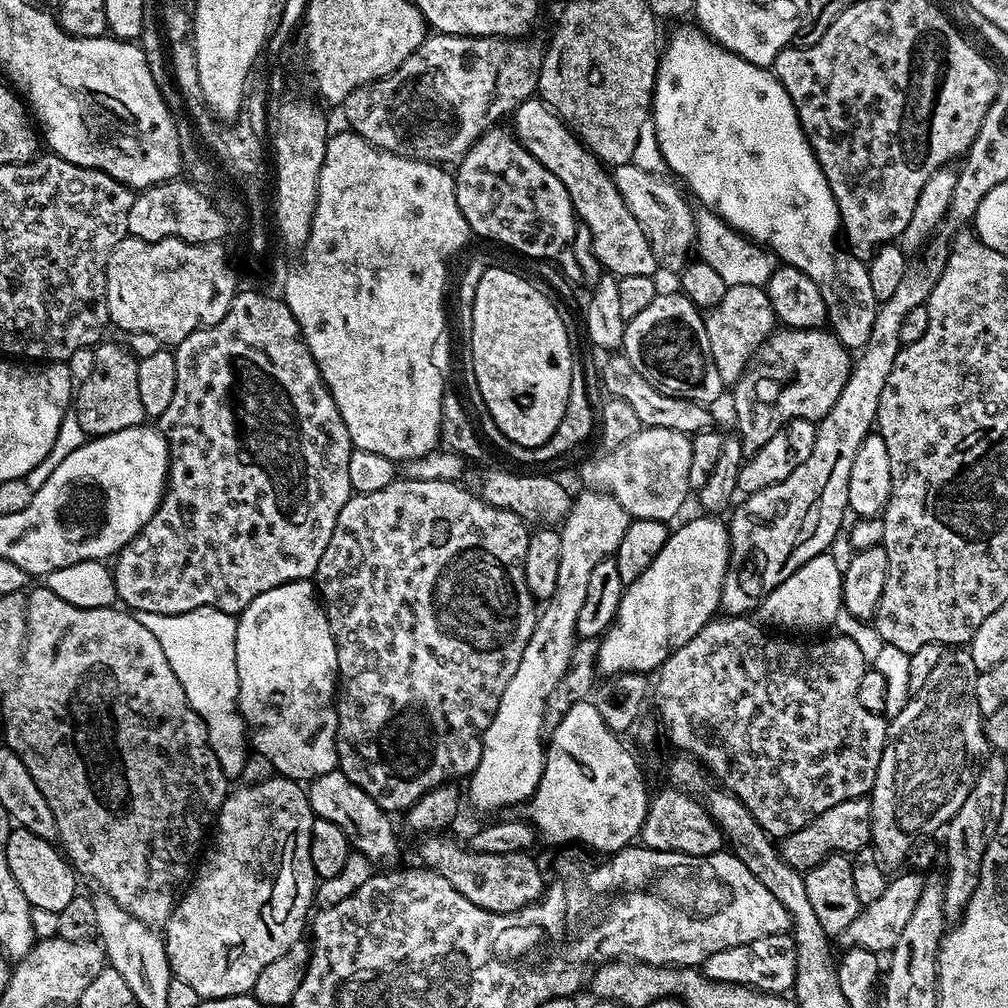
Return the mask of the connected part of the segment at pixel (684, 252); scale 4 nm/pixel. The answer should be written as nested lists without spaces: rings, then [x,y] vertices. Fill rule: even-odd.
[[[633,163],[619,164],[612,173],[627,208],[643,227],[659,267],[669,268],[672,274],[679,273],[680,269],[689,263],[696,241],[695,211],[680,194],[681,189],[675,183],[672,185],[664,180],[665,177],[643,170]]]

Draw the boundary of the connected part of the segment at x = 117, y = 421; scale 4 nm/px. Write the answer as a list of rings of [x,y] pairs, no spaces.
[[[123,343],[95,345],[90,378],[79,381],[74,392],[74,414],[85,437],[105,436],[145,423],[142,397],[138,395],[139,359]]]

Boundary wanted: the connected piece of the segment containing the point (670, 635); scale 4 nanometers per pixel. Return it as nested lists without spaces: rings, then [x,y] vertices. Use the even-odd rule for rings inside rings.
[[[712,514],[699,515],[686,521],[677,532],[676,529],[669,531],[666,546],[658,550],[658,558],[646,566],[645,572],[633,584],[625,587],[612,625],[599,637],[596,666],[604,676],[615,676],[618,672],[655,673],[674,650],[686,646],[686,642],[690,642],[690,638],[694,638],[694,634],[721,611],[722,582],[726,578],[732,543],[723,519]]]

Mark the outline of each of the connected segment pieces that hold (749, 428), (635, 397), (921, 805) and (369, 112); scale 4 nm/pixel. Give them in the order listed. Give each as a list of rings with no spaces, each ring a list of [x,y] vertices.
[[[785,327],[773,331],[731,389],[732,408],[736,411],[735,431],[745,453],[757,452],[762,446],[766,446],[766,442],[770,442],[770,438],[774,438],[774,434],[778,434],[778,430],[782,430],[782,426],[792,420],[821,420],[832,409],[834,402],[838,402],[838,394],[842,394],[849,376],[852,375],[853,363],[853,353],[844,348],[831,331]]]
[[[608,354],[604,365],[600,368],[600,380],[609,397],[624,399],[627,405],[638,414],[638,422],[645,428],[661,428],[662,430],[678,430],[685,434],[707,432],[713,427],[712,411],[707,404],[699,404],[693,400],[683,400],[677,396],[667,396],[660,392],[622,354]]]
[[[948,650],[945,651],[944,657],[938,662],[938,666],[934,666],[934,670],[930,673],[930,678],[926,678],[926,683],[922,686],[922,690],[911,693],[911,699],[901,713],[890,720],[888,726],[888,741],[882,750],[882,762],[878,762],[878,774],[876,781],[870,793],[872,801],[872,842],[871,847],[876,849],[876,853],[880,855],[880,862],[885,866],[893,866],[892,864],[903,865],[907,858],[907,850],[910,849],[913,836],[920,833],[936,834],[945,827],[947,821],[955,815],[959,807],[962,806],[970,793],[971,787],[974,786],[976,775],[980,768],[985,764],[985,759],[989,755],[990,747],[987,738],[984,736],[984,719],[978,710],[978,702],[976,701],[976,677],[978,673],[974,666],[974,658],[971,651],[968,650]]]
[[[429,35],[428,39],[422,42],[422,46],[418,46],[418,50],[414,50],[414,54],[410,54],[410,58],[406,58],[406,62],[402,62],[402,66],[398,66],[398,70],[394,70],[388,76],[383,76],[380,80],[375,80],[373,84],[358,86],[358,90],[354,90],[345,98],[342,111],[344,111],[345,118],[348,119],[347,127],[358,133],[366,142],[370,142],[375,148],[380,149],[381,152],[393,152],[411,160],[427,160],[441,166],[447,165],[449,163],[447,160],[459,161],[460,157],[467,154],[470,146],[481,134],[488,131],[497,122],[503,121],[500,119],[504,115],[505,119],[509,114],[515,112],[517,106],[522,102],[533,99],[536,83],[540,77],[540,63],[544,54],[541,45],[527,44],[528,42],[524,38],[505,38],[502,36]]]

